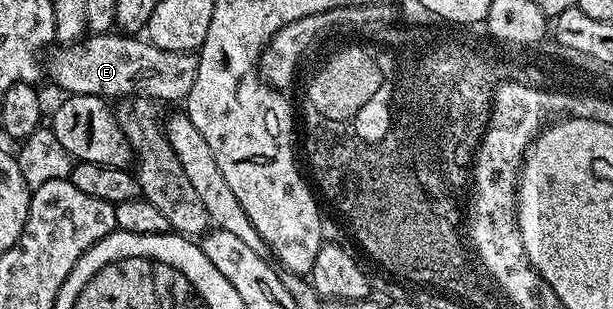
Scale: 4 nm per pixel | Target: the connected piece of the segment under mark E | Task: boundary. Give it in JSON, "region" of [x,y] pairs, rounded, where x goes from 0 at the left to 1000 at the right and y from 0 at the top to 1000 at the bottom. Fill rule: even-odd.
{"region":[[[188,100],[145,113],[137,133],[114,142],[109,165],[113,184],[93,184],[78,207],[77,243],[103,301],[114,307],[166,320],[238,314],[259,333],[297,330],[321,256],[325,184],[320,168],[253,149],[245,129],[220,113]]]}

